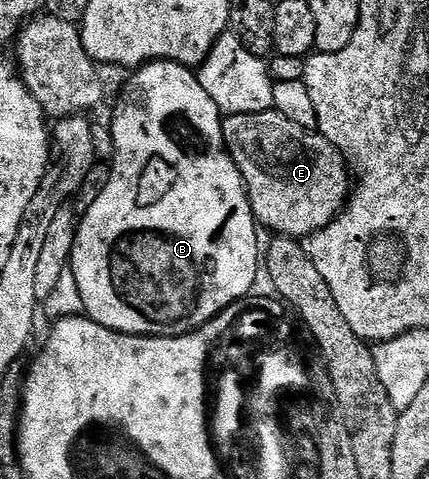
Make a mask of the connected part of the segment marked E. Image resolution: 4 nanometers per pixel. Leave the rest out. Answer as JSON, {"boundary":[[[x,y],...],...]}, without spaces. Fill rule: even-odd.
{"boundary":[[[274,109],[261,113],[237,113],[223,121],[223,140],[227,154],[237,165],[247,187],[251,211],[256,224],[275,232],[279,237],[290,237],[300,241],[316,235],[329,226],[347,205],[353,190],[353,180],[347,170],[343,155],[318,130],[297,125],[289,117]]]}

